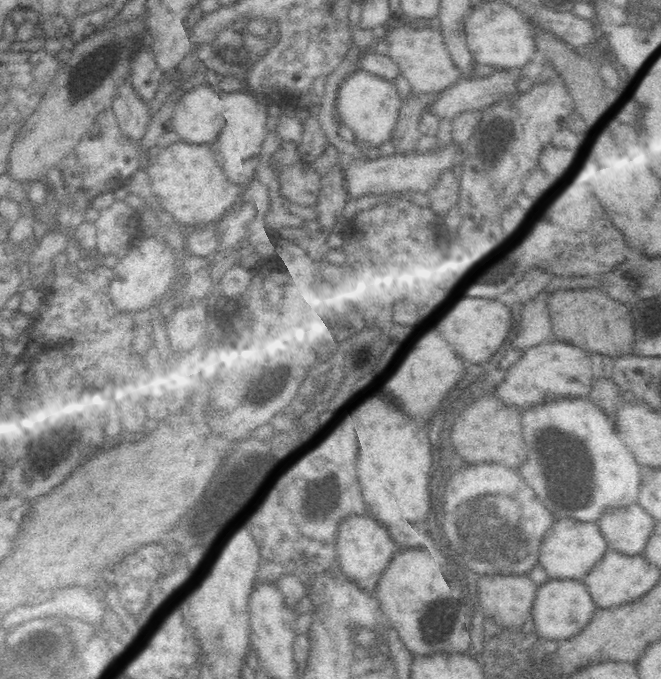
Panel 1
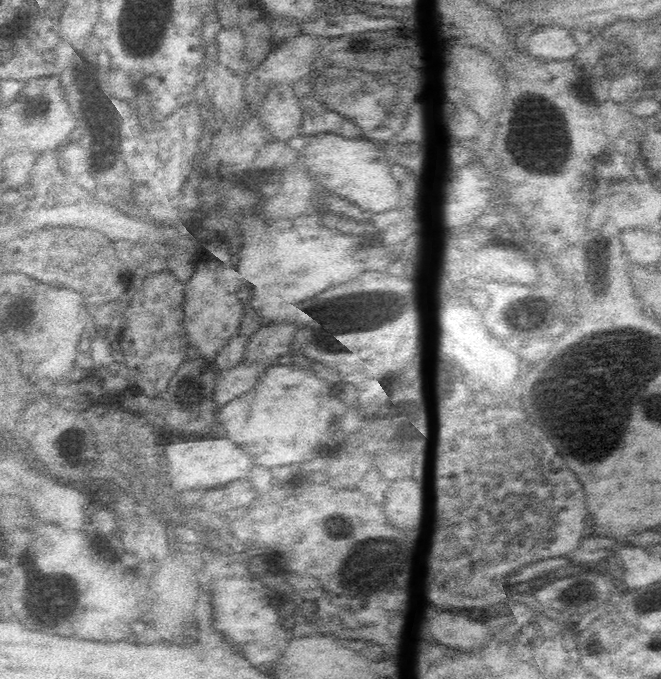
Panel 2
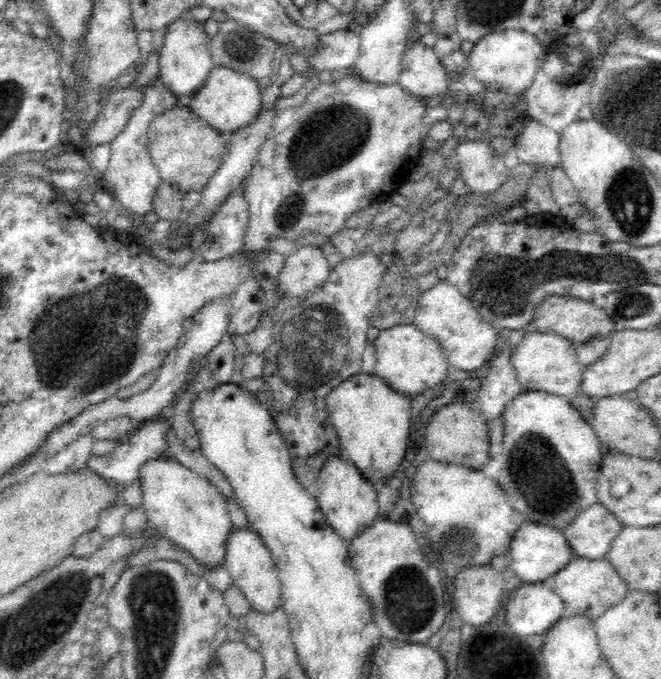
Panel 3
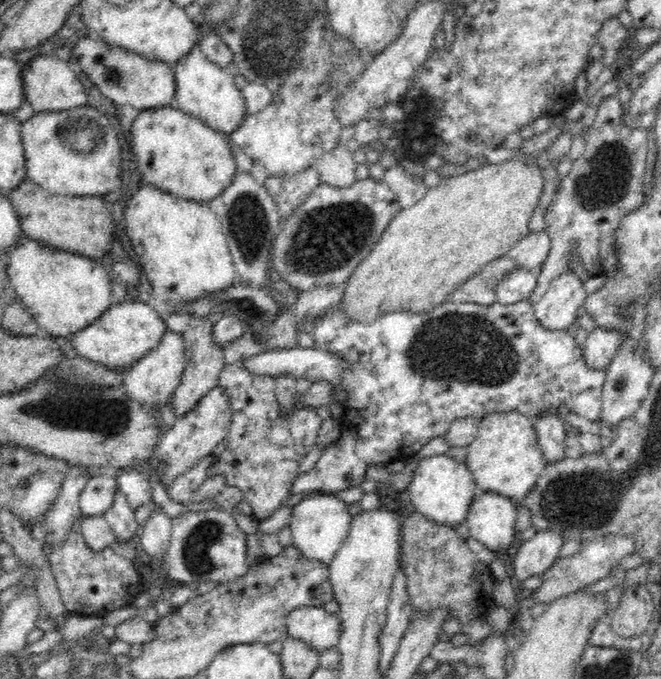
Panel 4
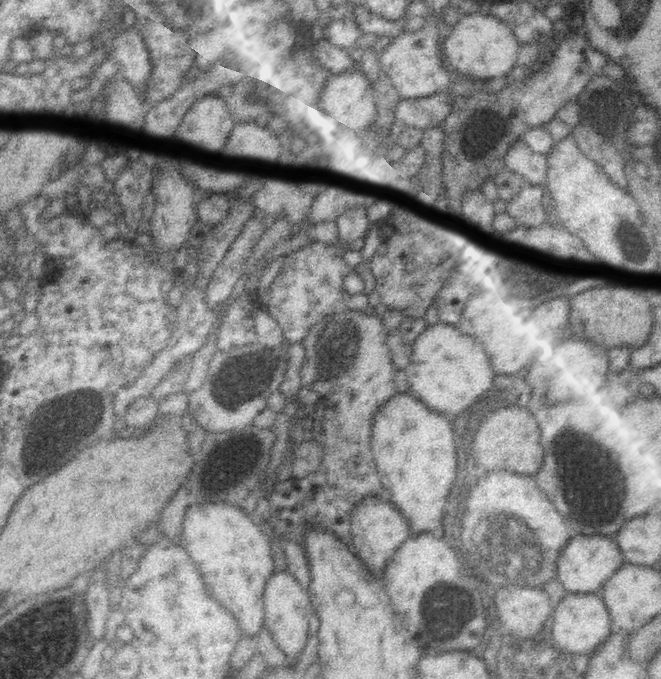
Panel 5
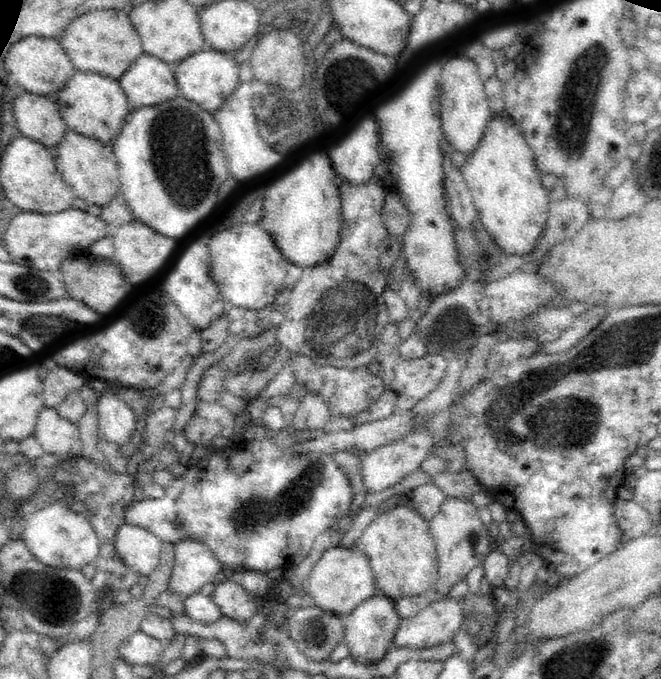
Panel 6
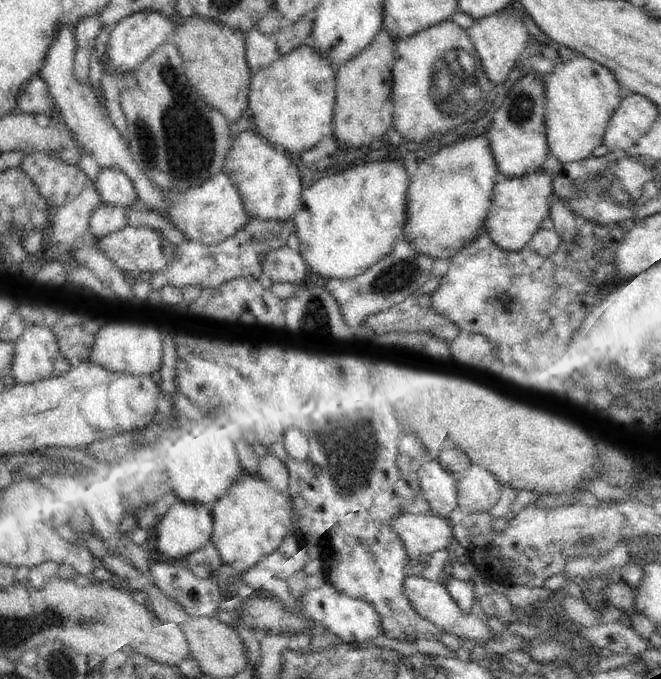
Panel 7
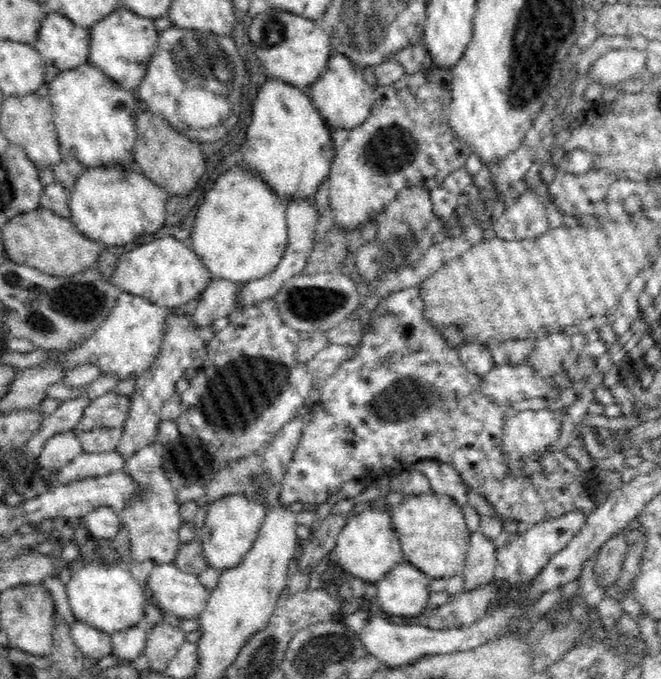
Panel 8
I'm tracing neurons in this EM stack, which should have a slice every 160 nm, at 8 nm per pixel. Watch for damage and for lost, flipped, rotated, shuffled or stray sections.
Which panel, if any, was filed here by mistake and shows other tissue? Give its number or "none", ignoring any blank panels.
2

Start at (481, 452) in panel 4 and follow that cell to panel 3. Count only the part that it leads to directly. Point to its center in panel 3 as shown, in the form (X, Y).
(187, 151)

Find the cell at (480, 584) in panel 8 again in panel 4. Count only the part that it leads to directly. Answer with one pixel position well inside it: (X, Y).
(550, 431)

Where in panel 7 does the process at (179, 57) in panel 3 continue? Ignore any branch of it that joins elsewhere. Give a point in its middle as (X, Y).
(186, 526)

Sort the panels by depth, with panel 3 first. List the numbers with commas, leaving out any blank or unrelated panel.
3, 6, 5, 1, 8, 7, 4

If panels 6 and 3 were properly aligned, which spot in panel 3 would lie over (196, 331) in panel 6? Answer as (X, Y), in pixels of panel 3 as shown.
(444, 291)

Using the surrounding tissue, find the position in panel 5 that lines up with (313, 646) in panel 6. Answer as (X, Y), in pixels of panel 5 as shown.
(226, 57)

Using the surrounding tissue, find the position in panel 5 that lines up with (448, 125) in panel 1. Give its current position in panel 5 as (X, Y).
(429, 134)

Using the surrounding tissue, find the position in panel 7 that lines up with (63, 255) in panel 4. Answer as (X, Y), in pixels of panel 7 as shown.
(335, 82)

